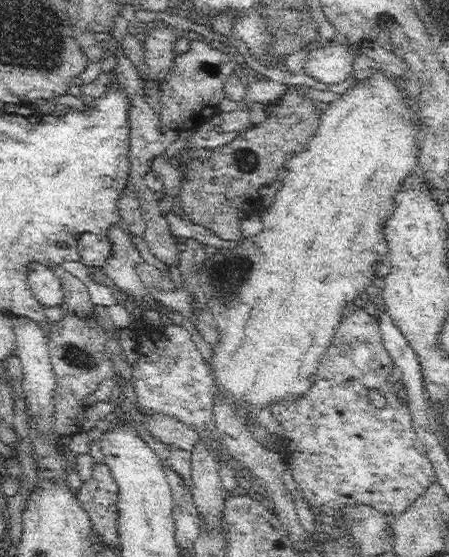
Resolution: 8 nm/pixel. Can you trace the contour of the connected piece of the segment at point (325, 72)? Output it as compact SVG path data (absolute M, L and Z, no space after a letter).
M325 39L325 42L309 52L304 72L321 83L341 83L351 76L353 64L359 56L360 50L355 43Z

